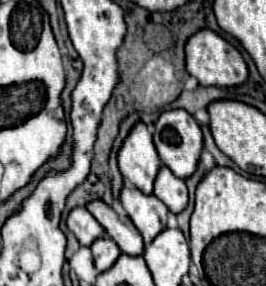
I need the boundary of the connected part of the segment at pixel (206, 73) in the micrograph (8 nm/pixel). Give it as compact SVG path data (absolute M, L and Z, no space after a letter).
M201 29L199 33L195 33L185 45L185 55L187 55L187 71L199 81L199 85L237 87L237 85L243 85L249 77L247 63L243 59L243 55L231 43L227 43L223 37L219 37L211 29Z

